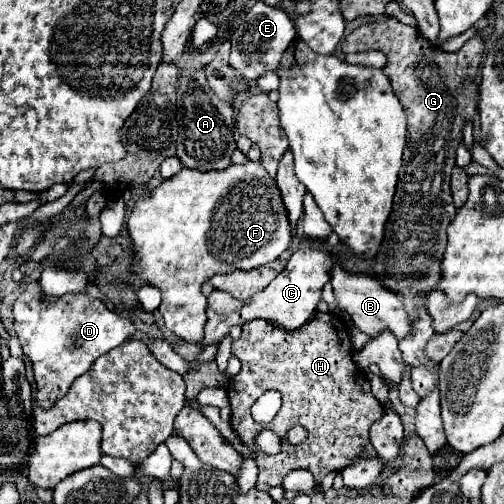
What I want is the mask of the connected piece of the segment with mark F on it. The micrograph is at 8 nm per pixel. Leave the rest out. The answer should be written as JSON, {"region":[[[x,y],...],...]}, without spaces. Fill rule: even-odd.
{"region":[[[248,159],[246,163],[242,163],[242,165],[234,165],[234,163],[232,163],[228,169],[208,171],[208,173],[184,167],[178,175],[174,175],[172,179],[166,179],[166,181],[160,183],[156,189],[152,189],[150,195],[146,195],[144,199],[136,201],[136,205],[134,205],[134,209],[132,209],[132,215],[130,215],[130,219],[128,219],[128,233],[130,233],[132,245],[134,245],[134,249],[136,249],[134,273],[136,273],[142,281],[146,281],[146,283],[150,283],[150,285],[156,285],[156,287],[162,291],[160,315],[162,315],[166,327],[168,327],[172,333],[176,333],[180,339],[184,339],[184,341],[194,341],[194,343],[204,337],[204,331],[202,331],[202,329],[204,329],[204,323],[206,323],[206,305],[208,305],[208,301],[204,301],[204,295],[202,295],[202,291],[200,291],[202,283],[204,283],[206,279],[210,279],[212,275],[216,275],[216,273],[232,273],[234,269],[250,271],[250,269],[254,269],[254,267],[266,265],[266,263],[278,259],[278,257],[290,247],[290,243],[292,243],[292,225],[290,225],[290,221],[288,221],[288,211],[284,209],[284,201],[282,201],[282,197],[280,197],[280,189],[278,189],[278,185],[276,185],[276,181],[274,181],[272,177],[268,177],[268,171],[264,169],[262,161],[250,161],[250,159]]]}

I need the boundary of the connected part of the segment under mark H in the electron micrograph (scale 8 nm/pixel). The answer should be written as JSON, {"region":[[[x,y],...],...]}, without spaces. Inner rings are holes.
{"region":[[[316,313],[300,329],[284,331],[258,319],[244,325],[242,337],[232,343],[232,355],[242,361],[242,371],[230,377],[226,385],[232,409],[230,425],[240,441],[254,451],[254,459],[260,469],[256,489],[260,491],[280,485],[292,469],[308,469],[320,485],[324,475],[344,469],[360,459],[376,457],[368,431],[378,417],[384,417],[384,405],[372,395],[366,375],[358,373],[352,359],[348,327],[340,317],[338,325],[334,325],[334,321],[334,315],[330,313]],[[268,389],[276,389],[282,395],[282,407],[276,417],[264,425],[252,419],[250,407]],[[296,423],[308,429],[308,437],[304,443],[290,447],[284,437]],[[260,429],[270,429],[282,439],[282,451],[278,455],[264,455],[256,451],[254,435]]]}

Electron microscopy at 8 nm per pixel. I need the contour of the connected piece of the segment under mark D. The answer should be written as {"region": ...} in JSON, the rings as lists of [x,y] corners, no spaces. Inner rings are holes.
{"region":[[[32,279],[14,303],[14,331],[24,355],[34,367],[38,383],[36,403],[42,409],[48,409],[68,393],[74,379],[88,373],[100,355],[106,355],[110,349],[130,341],[136,327],[130,319],[110,311],[94,297],[64,295],[44,299],[40,295],[40,281]]]}

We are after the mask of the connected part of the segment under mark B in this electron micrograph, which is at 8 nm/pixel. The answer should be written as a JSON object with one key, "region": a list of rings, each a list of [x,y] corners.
{"region":[[[334,265],[330,271],[330,281],[334,287],[334,297],[338,301],[340,313],[346,313],[352,319],[352,323],[366,335],[378,335],[380,329],[390,329],[398,339],[402,339],[410,333],[412,319],[404,311],[400,295],[392,293],[390,289],[384,289],[384,285],[380,285],[380,281],[376,281],[374,275],[350,273],[340,265]]]}

